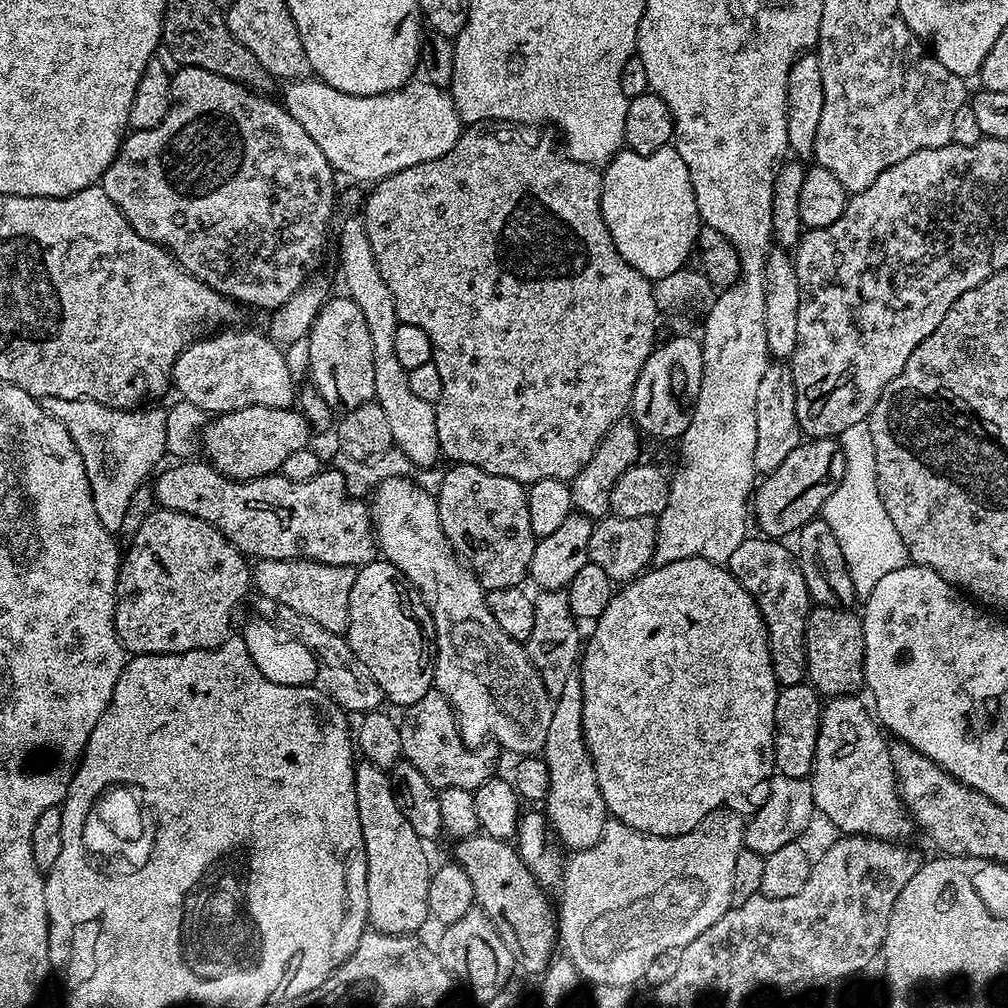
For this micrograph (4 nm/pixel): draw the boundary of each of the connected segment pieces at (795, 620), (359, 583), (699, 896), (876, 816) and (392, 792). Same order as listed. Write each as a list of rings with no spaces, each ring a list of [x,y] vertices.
[[[760,534],[754,536],[744,539],[742,546],[730,554],[726,567],[759,606],[764,627],[768,630],[768,649],[777,685],[789,688],[806,680],[808,649],[804,642],[804,630],[808,626],[810,611],[806,578],[793,549],[791,552],[779,539],[765,538]]]
[[[374,558],[369,564],[359,565],[356,581],[350,590],[346,633],[348,644],[378,682],[387,703],[401,704],[404,710],[411,708],[414,702],[418,702],[418,698],[422,698],[422,694],[434,688],[434,622],[422,597],[413,594],[408,587],[408,579],[402,570],[398,570],[386,559]]]
[[[608,820],[602,830],[601,840],[595,842],[594,846],[590,846],[589,849],[577,851],[572,858],[573,860],[569,859],[567,861],[564,870],[562,881],[564,897],[561,898],[560,904],[558,900],[558,936],[565,955],[576,968],[577,975],[583,981],[584,979],[590,981],[590,984],[594,986],[618,986],[627,989],[636,982],[638,984],[643,981],[652,958],[668,949],[680,951],[681,948],[685,948],[690,942],[698,938],[703,930],[708,930],[718,918],[722,918],[722,914],[728,912],[728,909],[732,906],[733,880],[730,879],[730,876],[716,874],[716,872],[706,872],[706,868],[704,868],[704,872],[698,872],[694,836],[690,836],[690,838],[686,838],[684,835],[650,836],[644,832],[636,832],[633,828],[620,823],[618,820]]]
[[[856,694],[837,696],[823,705],[820,713],[820,733],[816,743],[816,762],[810,773],[812,793],[817,811],[822,816],[824,814],[843,835],[891,840],[890,838],[904,835],[910,826],[912,827],[912,822],[899,795],[896,772],[892,769],[889,741],[884,741],[885,733],[881,725],[874,719],[869,705],[867,708],[860,698]]]
[[[367,762],[356,764],[356,801],[358,814],[362,822],[362,836],[366,846],[368,862],[368,919],[379,931],[391,936],[407,936],[419,933],[424,919],[429,919],[428,891],[433,869],[428,868],[428,856],[424,853],[425,841],[414,834],[410,822],[406,822],[406,814],[402,814],[394,780],[385,769]]]

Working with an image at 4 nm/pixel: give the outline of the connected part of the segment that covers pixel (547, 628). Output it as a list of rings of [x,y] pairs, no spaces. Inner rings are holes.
[[[544,590],[539,595],[535,597],[534,630],[526,642],[526,651],[542,678],[548,695],[555,698],[562,694],[566,678],[570,678],[577,671],[578,661],[582,656],[582,636],[580,640],[580,632],[576,629],[578,621],[570,610],[567,591]]]

